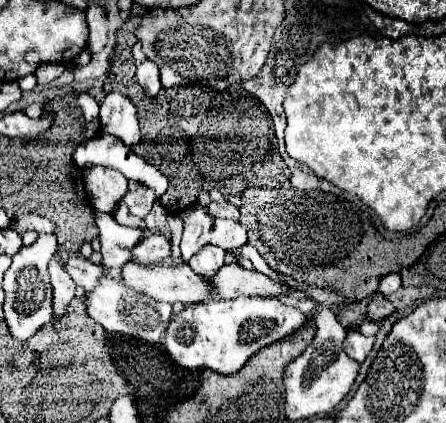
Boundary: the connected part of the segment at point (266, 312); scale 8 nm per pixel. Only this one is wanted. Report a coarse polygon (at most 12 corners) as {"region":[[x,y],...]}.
{"region":[[247,296],[173,314],[163,346],[183,370],[239,372],[307,318]]}

